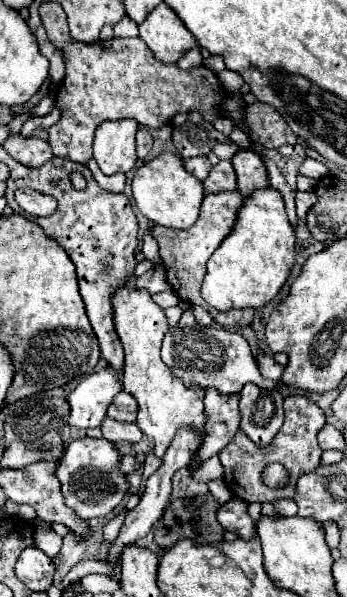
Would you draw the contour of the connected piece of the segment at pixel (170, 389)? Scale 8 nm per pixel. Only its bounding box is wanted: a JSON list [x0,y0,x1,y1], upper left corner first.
[113,286,205,456]

